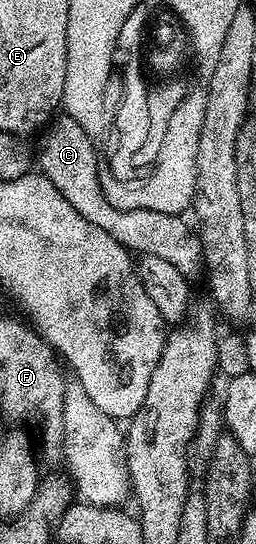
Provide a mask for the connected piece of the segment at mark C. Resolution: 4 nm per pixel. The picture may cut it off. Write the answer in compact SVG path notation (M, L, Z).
M65 113L57 114L45 130L46 137L40 149L39 170L56 187L64 199L72 204L90 223L100 227L116 239L130 252L146 256L148 254L166 259L187 279L201 274L202 241L197 232L184 221L179 214L151 211L148 208L115 210L115 207L100 187L98 171L98 153L91 137L76 119Z

